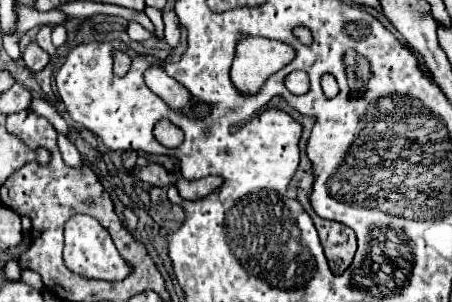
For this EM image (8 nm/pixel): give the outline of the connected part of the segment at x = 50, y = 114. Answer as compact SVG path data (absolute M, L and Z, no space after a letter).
M32 99L30 109L49 120L57 132L68 135L68 126L65 120L47 101Z

